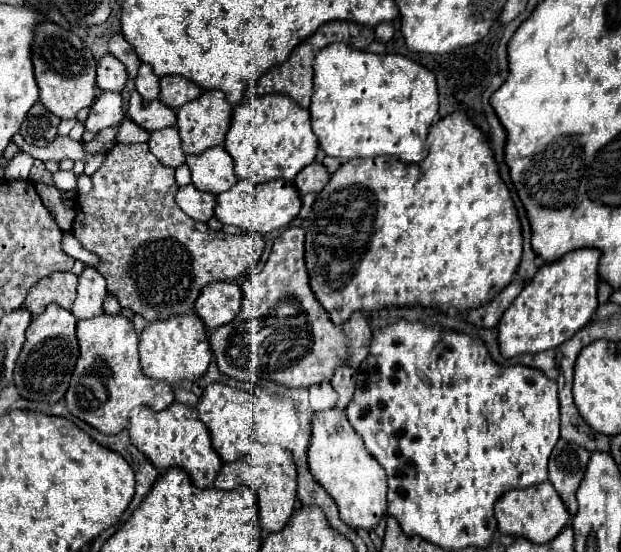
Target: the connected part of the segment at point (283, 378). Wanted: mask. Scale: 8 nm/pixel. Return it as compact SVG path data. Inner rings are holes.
M289 227L275 239L263 271L243 283L243 293L241 313L209 337L219 371L237 381L271 379L285 387L311 387L329 381L335 367L345 361L359 367L369 353L371 327L365 313L357 311L349 321L333 325L309 289L305 231L301 227Z

